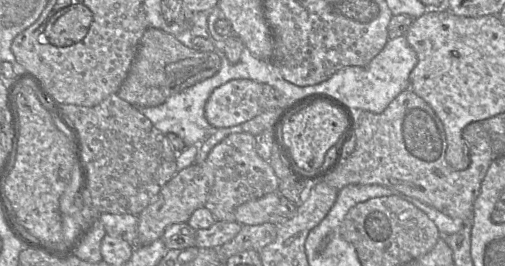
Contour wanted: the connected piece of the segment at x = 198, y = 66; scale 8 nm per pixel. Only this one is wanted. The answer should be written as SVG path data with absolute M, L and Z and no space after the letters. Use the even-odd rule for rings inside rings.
M147 28L142 35L131 68L117 94L135 107L159 106L169 97L214 76L220 67L220 51L196 51L171 34L156 28Z

